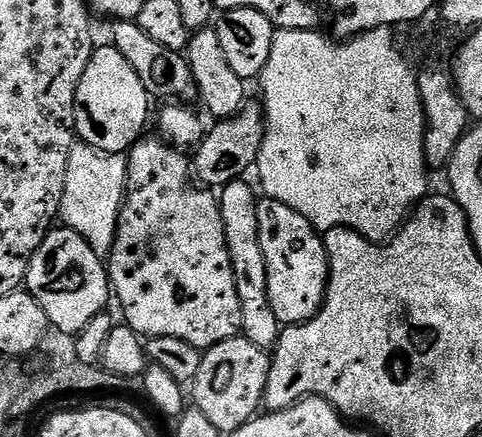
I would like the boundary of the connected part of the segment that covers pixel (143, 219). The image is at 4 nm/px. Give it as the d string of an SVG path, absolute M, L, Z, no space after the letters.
M142 137L138 139L137 144L129 148L127 152L129 173L127 175L127 185L125 186L125 204L121 206L121 212L119 213L115 245L111 249L109 256L107 256L107 270L111 291L115 296L115 303L121 306L121 311L125 314L124 322L136 335L148 337L149 339L154 339L155 337L179 337L179 341L187 341L187 345L208 349L219 345L219 341L236 339L242 334L241 322L243 321L243 313L239 305L239 293L235 289L235 273L231 269L227 237L223 233L221 201L212 190L202 189L197 185L189 187L189 179L191 183L191 163L184 150L170 145L164 138L149 138Z

